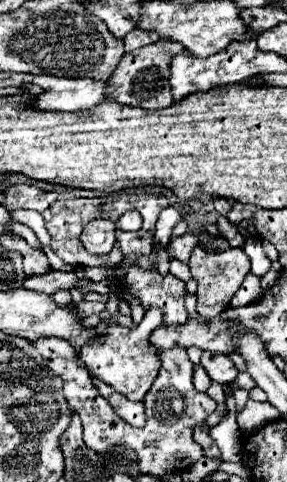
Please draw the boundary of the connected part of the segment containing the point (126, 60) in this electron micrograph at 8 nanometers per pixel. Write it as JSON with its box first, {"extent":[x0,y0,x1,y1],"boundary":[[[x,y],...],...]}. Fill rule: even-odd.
{"extent":[113,38,183,110],"boundary":[[[159,38],[157,42],[151,42],[143,48],[137,48],[133,52],[127,52],[117,70],[113,72],[113,100],[119,104],[131,104],[131,106],[141,106],[147,110],[159,110],[165,106],[173,104],[171,96],[171,86],[169,86],[169,74],[171,74],[171,58],[183,50],[181,42],[169,40],[169,38]]]}

